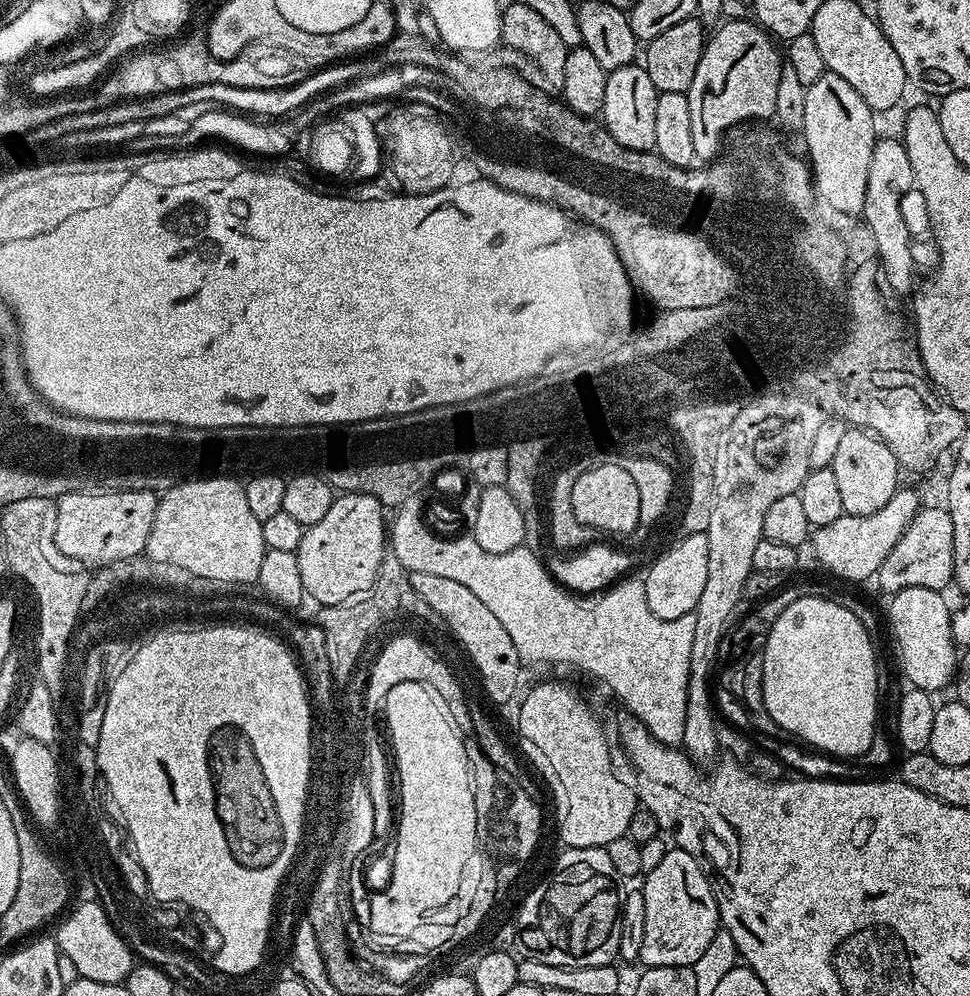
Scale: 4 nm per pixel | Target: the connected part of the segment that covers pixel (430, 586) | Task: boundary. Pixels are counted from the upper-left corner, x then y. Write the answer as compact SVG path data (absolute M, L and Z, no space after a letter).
M414 572L409 575L408 584L414 594L418 594L418 597L440 616L443 627L448 627L456 635L457 642L464 647L465 654L472 659L472 664L480 675L480 684L484 687L485 694L496 704L506 703L520 684L522 661L502 622L494 618L494 613L467 586L462 586L450 578L442 578L439 574Z

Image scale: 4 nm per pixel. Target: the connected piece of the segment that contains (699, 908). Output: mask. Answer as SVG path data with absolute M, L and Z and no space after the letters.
M669 847L666 858L654 866L643 877L644 901L646 902L646 930L642 930L642 950L639 963L645 969L654 967L686 967L698 962L710 940L722 928L720 907L716 904L716 893L712 891L712 881L702 865L686 850Z

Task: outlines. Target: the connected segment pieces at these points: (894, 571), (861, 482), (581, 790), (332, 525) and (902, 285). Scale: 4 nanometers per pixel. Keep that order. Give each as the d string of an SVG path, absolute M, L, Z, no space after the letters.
M921 507L910 522L908 530L902 534L898 546L890 550L886 562L877 570L874 580L880 583L880 588L887 594L895 594L922 586L944 590L947 584L953 583L952 567L954 566L954 522L950 522L947 507Z
M849 427L844 431L842 443L834 453L830 466L834 470L834 479L838 481L842 506L849 516L866 516L882 510L901 483L902 469L894 454L890 454L881 440L862 428Z
M540 684L537 688L532 688L524 696L524 701L520 704L520 713L516 716L516 728L520 731L521 736L544 756L544 770L550 777L556 778L558 786L554 787L552 796L559 800L556 804L556 816L560 819L560 840L561 845L570 848L607 848L610 842L614 842L614 838L622 838L628 834L630 826L630 818L634 818L634 814L638 810L638 797L634 791L633 785L627 784L624 780L616 777L616 772L612 769L612 752L608 749L608 740L604 737L604 728L600 725L598 717L592 713L592 708L575 692L572 688L567 688L564 684Z
M345 491L333 499L330 510L326 510L326 515L319 522L314 522L305 527L304 537L298 546L296 557L298 558L298 570L302 570L302 586L304 587L304 591L311 599L313 596L317 600L315 602L317 605L343 604L351 601L353 598L359 597L361 594L367 593L375 585L376 577L380 575L380 565L383 564L386 555L386 516L384 520L384 513L386 513L385 506L380 503L378 498L372 496L372 493L368 491Z
M877 139L874 154L870 158L870 174L866 180L866 202L862 220L873 235L883 283L888 283L896 292L913 291L912 236L908 233L908 220L904 217L903 208L904 195L908 191L911 193L913 188L914 170L910 170L910 158L906 155L903 139Z

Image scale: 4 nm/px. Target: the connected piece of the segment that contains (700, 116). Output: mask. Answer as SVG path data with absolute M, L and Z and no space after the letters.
M751 19L724 20L716 30L713 36L711 33L707 37L701 60L694 70L693 81L686 93L690 102L690 131L694 138L694 154L700 162L715 161L721 155L720 143L723 142L724 135L728 136L737 126L767 121L774 110L774 102L778 99L782 52L781 49L780 52L776 49L777 41Z

